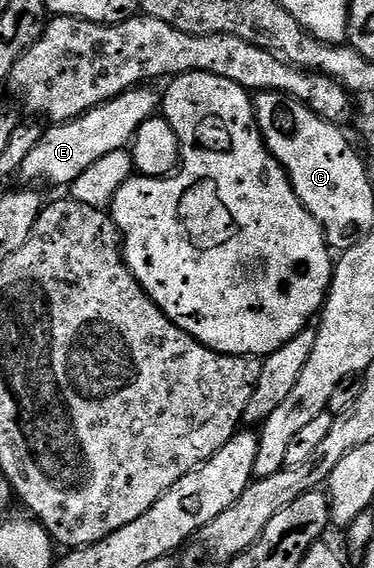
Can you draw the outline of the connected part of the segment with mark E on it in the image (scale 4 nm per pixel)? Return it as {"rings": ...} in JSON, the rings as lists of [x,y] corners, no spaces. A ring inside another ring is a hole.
{"rings":[[[152,88],[127,90],[111,102],[95,106],[81,118],[49,125],[38,144],[34,144],[30,156],[22,160],[19,177],[29,178],[32,182],[49,182],[52,186],[71,187],[72,182],[78,180],[78,176],[86,172],[90,164],[94,164],[94,160],[102,160],[102,156],[110,156],[110,152],[125,149],[136,135],[136,129],[157,113],[156,105],[159,102],[161,105],[161,95],[159,98],[154,91],[148,89]]]}

